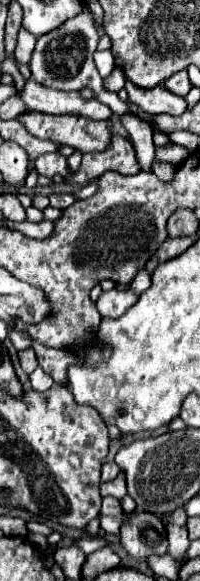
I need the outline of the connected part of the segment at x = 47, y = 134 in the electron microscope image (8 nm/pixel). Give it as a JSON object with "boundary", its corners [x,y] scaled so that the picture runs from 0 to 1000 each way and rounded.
{"boundary":[[[145,193],[95,200],[85,207],[115,210],[155,231],[365,251],[405,262],[525,258],[535,248],[555,248],[555,234],[565,234],[555,210],[475,210],[435,203]]]}

